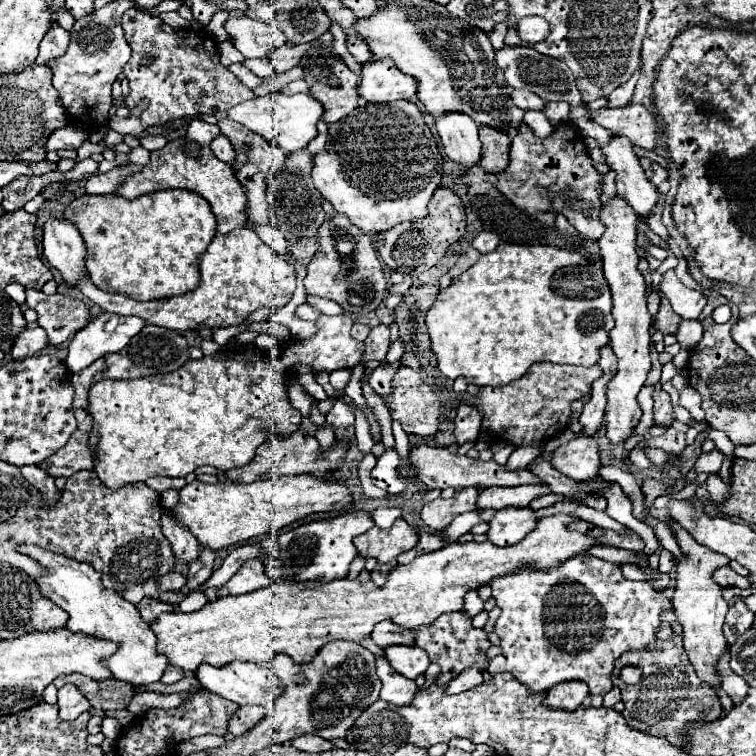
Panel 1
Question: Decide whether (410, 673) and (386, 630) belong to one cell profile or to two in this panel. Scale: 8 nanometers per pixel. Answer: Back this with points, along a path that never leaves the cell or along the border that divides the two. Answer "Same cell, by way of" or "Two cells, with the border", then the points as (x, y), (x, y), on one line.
Two cells, with the border (384, 650), (387, 649), (387, 647), (390, 647), (391, 645), (398, 644), (418, 647), (423, 649), (423, 651), (427, 652), (430, 662)

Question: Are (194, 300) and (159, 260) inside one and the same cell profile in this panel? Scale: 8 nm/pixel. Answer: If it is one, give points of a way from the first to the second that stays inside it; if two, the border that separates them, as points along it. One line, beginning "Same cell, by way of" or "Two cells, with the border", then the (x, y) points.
Two cells, with the border (142, 301), (176, 297), (184, 295), (186, 292), (194, 291), (194, 288), (197, 288), (201, 282), (201, 255), (205, 252)

